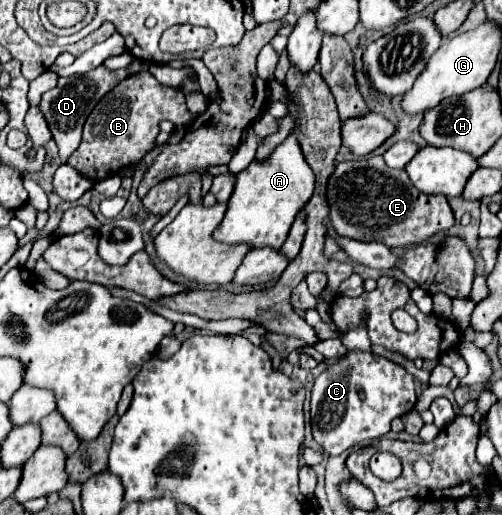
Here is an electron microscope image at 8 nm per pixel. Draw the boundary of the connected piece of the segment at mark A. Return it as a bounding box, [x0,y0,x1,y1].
[212,135,314,249]

